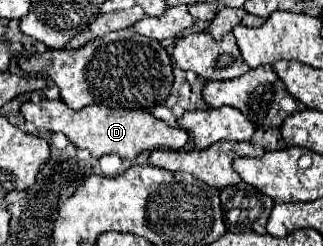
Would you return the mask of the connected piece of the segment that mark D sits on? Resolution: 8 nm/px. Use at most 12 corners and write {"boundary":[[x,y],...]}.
{"boundary":[[24,102],[34,128],[62,132],[94,158],[180,150],[182,128],[142,110]]}

